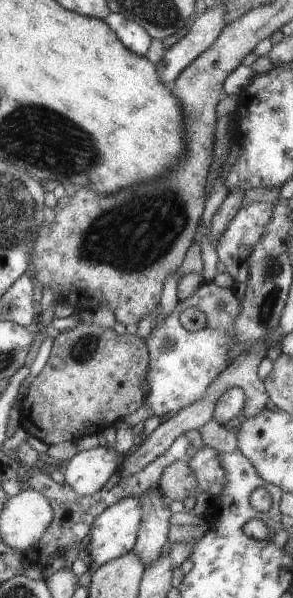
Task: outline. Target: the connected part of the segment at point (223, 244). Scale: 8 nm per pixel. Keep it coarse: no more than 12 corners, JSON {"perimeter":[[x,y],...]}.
{"perimeter":[[274,204],[242,206],[214,246],[235,283],[248,280],[248,256]]}

